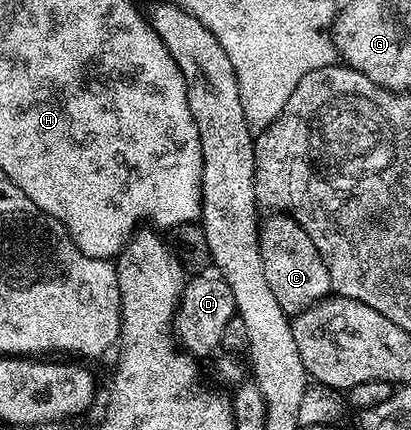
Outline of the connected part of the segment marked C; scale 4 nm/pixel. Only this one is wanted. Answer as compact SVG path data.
M282 212L271 213L267 218L270 219L261 223L258 232L258 247L264 260L264 276L272 287L276 300L280 300L280 308L293 316L331 293L328 268L320 252L316 252L312 236L308 236L308 232L300 228L295 218Z

